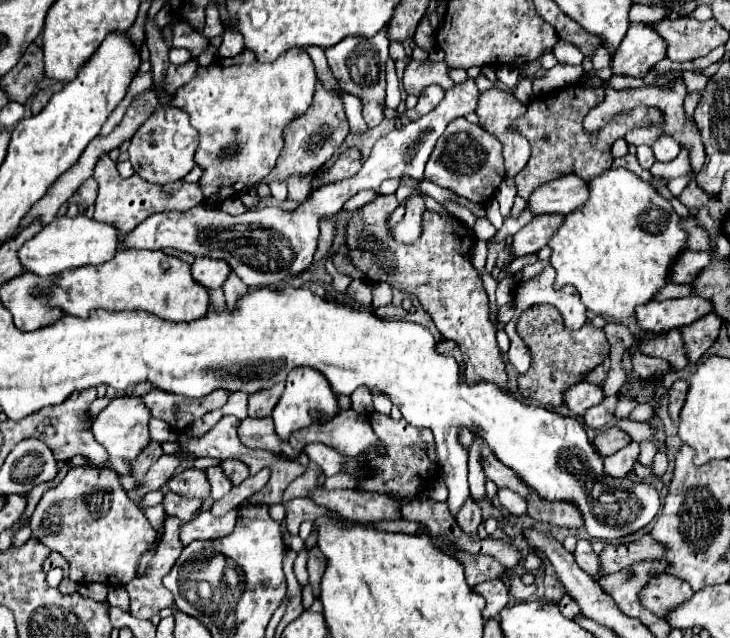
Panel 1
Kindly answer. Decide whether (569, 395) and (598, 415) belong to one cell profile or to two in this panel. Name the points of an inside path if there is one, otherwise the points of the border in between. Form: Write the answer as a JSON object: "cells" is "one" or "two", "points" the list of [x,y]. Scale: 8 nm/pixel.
{"cells":"two","points":[[580,418],[590,408],[592,408],[592,406],[600,405],[600,402],[603,402],[605,398]]}

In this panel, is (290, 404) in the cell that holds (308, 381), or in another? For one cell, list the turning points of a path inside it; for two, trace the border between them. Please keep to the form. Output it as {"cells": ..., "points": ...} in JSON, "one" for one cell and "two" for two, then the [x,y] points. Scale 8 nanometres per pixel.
{"cells":"one","points":[[298,393]]}

